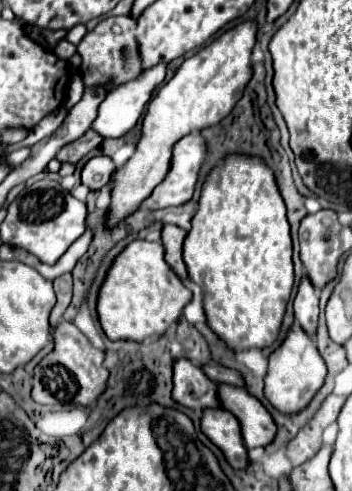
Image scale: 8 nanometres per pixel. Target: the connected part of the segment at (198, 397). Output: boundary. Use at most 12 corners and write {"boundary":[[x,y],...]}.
{"boundary":[[189,359],[173,361],[173,401],[219,407],[217,383]]}

